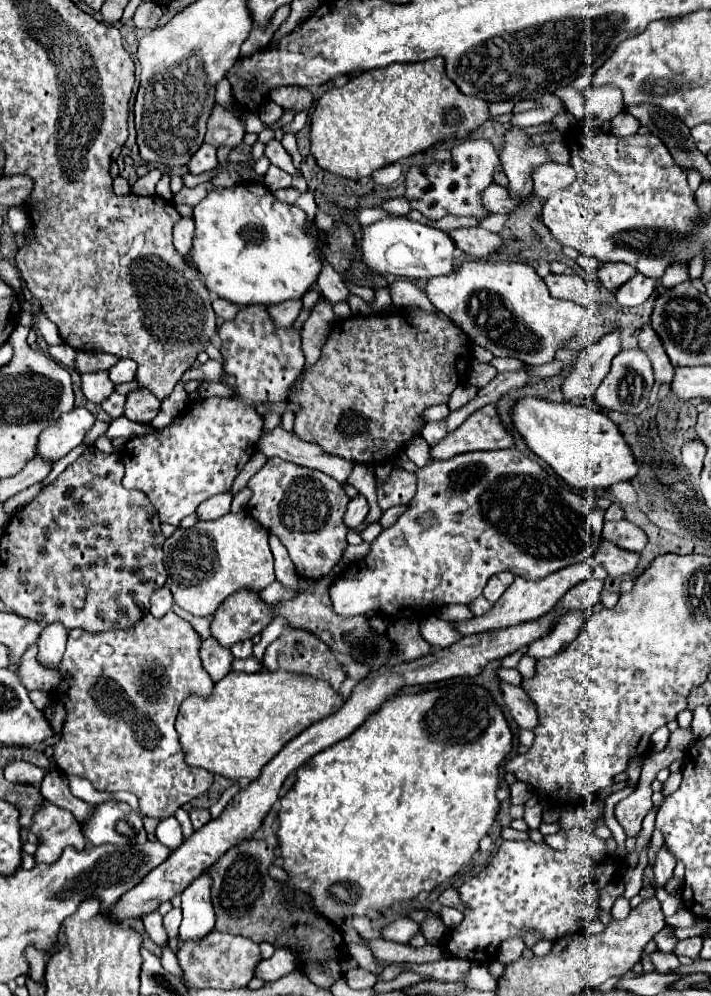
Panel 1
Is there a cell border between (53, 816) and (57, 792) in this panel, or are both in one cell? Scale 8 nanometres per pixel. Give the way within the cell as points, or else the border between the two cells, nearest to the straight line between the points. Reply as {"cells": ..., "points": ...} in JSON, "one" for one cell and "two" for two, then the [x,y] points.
{"cells":"two","points":[[44,798],[49,803],[70,811],[82,828]]}

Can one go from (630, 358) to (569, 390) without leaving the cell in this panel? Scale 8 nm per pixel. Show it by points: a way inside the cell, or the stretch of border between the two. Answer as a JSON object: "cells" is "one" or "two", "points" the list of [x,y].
{"cells":"two","points":[[592,402],[601,381],[610,371],[612,360],[622,350]]}

